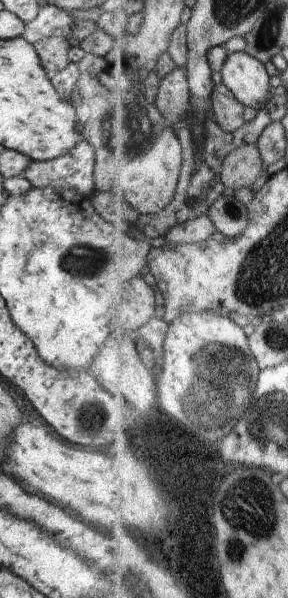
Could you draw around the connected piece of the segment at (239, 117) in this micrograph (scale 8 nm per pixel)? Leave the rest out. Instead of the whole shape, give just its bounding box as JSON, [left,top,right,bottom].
[213,82,249,133]

